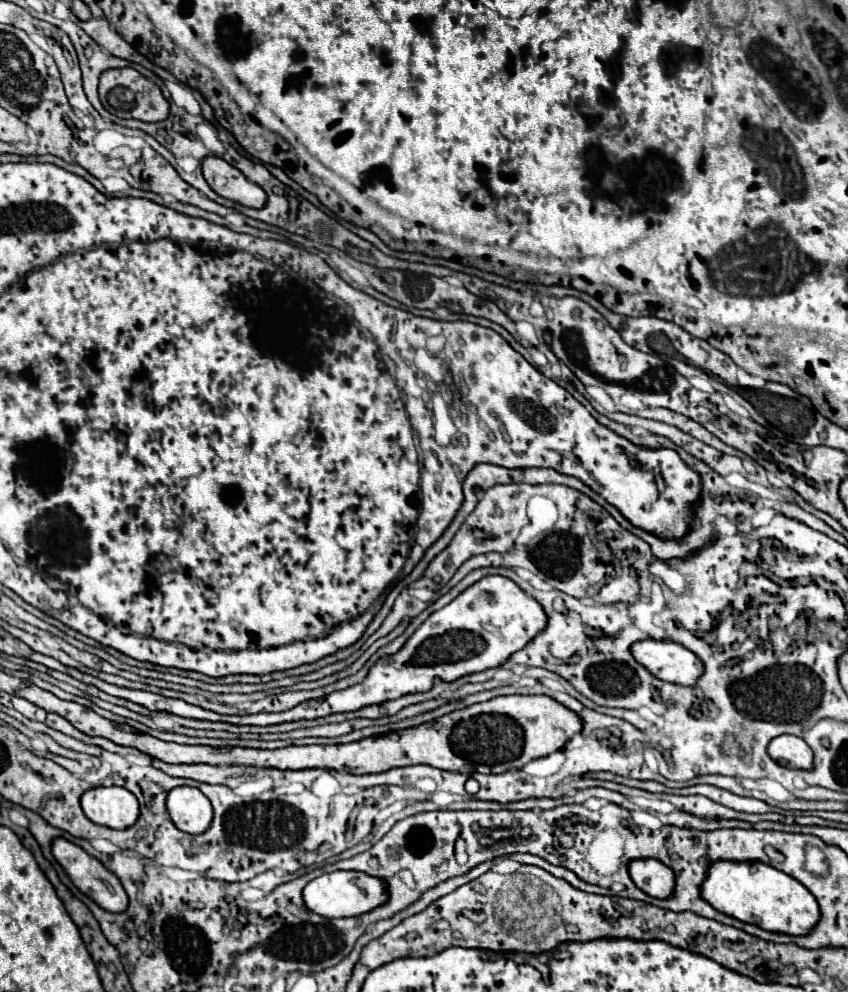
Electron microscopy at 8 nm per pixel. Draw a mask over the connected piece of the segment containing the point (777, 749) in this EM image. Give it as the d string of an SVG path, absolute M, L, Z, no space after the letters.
M780 735L768 743L768 755L786 767L812 769L812 749L796 735Z

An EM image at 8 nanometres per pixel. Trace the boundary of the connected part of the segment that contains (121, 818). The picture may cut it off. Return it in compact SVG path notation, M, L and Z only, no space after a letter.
M94 787L82 795L86 817L110 829L126 829L136 823L140 809L138 799L124 787Z

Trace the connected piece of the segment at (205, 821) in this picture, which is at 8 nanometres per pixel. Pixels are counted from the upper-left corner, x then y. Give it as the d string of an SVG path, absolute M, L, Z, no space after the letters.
M176 787L168 793L168 813L174 825L190 835L204 833L212 823L210 799L194 787Z

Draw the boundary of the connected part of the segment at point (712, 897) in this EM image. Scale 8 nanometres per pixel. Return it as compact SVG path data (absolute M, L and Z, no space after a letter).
M720 859L710 863L706 877L700 885L700 897L720 913L774 933L804 935L820 921L820 911L814 895L794 877L760 861Z

